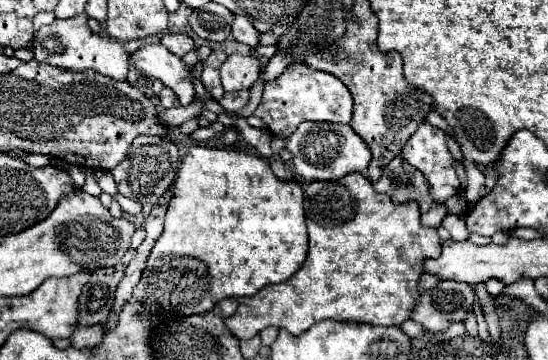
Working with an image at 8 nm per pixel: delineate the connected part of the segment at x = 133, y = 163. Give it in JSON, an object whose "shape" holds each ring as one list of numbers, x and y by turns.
{"shape":[[141,135,131,143,125,159,111,171,111,175,113,175,121,195,125,195,141,205,147,205,147,203,155,205,161,199,161,195,167,193,169,187,173,185,177,169,179,169,179,153,177,153,175,143,163,141,161,137]]}

